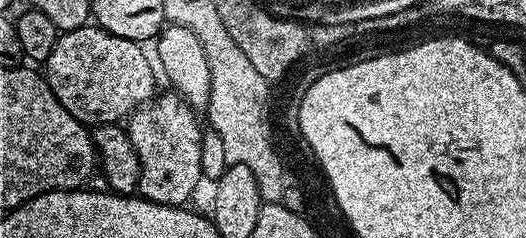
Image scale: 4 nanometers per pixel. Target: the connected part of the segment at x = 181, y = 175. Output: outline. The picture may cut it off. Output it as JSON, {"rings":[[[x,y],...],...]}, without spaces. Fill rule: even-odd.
{"rings":[[[167,91],[166,96],[154,95],[147,104],[136,108],[127,118],[127,131],[131,146],[139,154],[139,186],[137,192],[156,204],[185,206],[190,202],[197,183],[202,183],[200,144],[203,129],[197,121],[198,113],[177,92]]]}

